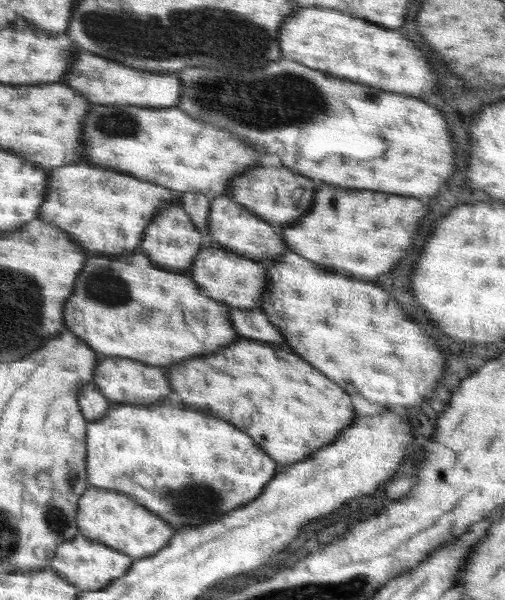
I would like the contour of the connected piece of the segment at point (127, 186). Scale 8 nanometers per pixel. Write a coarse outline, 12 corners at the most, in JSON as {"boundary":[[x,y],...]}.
{"boundary":[[80,162],[37,219],[88,256],[131,254],[179,191]]}

